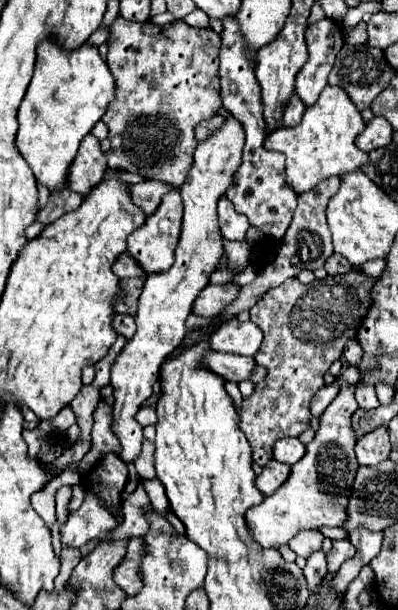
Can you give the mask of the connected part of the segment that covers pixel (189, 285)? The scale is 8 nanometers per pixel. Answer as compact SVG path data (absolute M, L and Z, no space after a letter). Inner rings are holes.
M228 117L224 127L220 127L214 135L210 135L204 143L198 143L194 153L194 165L186 177L186 181L178 187L178 193L184 201L184 221L182 235L176 247L176 261L168 271L150 275L146 279L144 291L138 299L136 333L124 345L118 359L112 365L112 381L114 387L114 431L120 439L122 453L120 459L130 463L138 457L142 447L142 427L134 419L140 405L152 395L152 385L158 381L158 371L162 361L180 347L184 341L188 327L186 317L192 313L192 305L200 291L210 283L210 275L218 269L220 257L224 255L222 233L218 227L218 201L232 185L234 173L240 167L244 147L244 129L242 123L234 117Z

